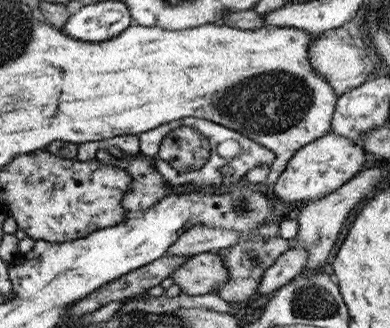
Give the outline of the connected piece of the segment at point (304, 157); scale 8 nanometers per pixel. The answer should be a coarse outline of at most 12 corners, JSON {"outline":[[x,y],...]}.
{"outline":[[333,131],[305,144],[275,198],[317,200],[356,176],[366,151]]}

